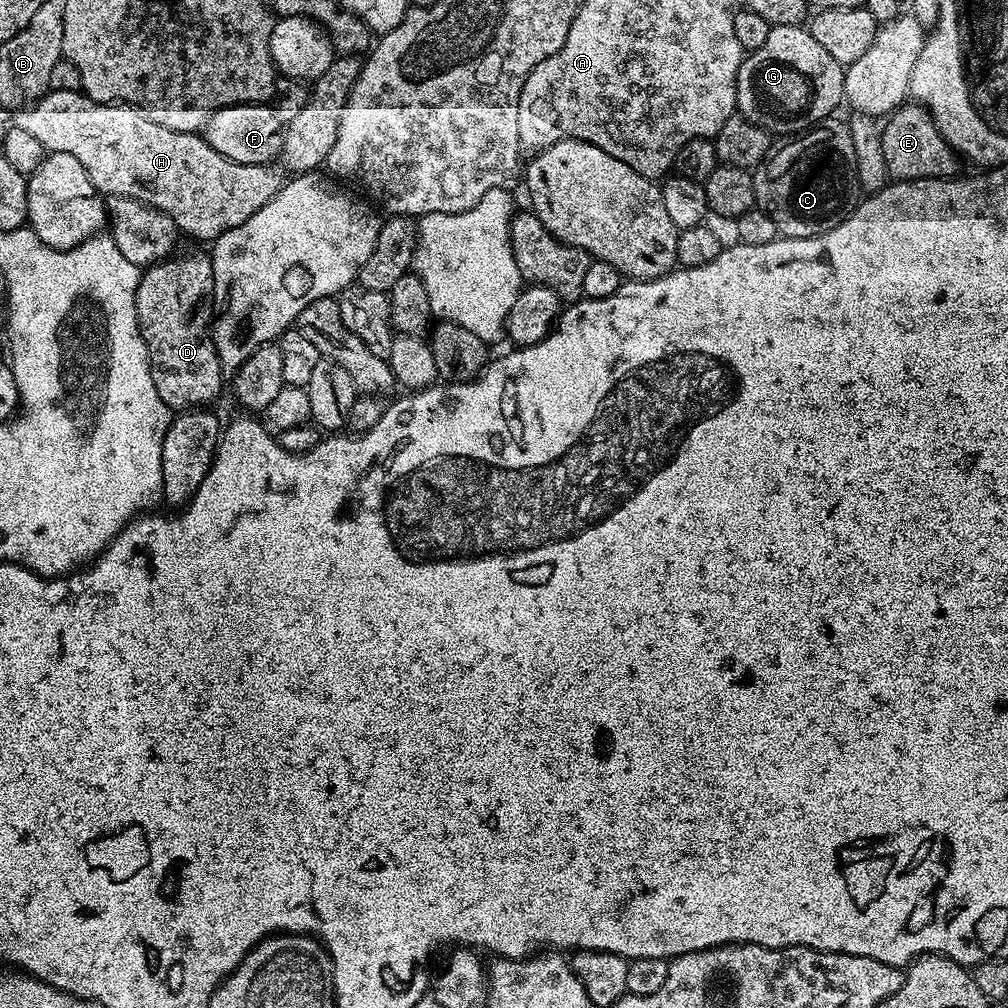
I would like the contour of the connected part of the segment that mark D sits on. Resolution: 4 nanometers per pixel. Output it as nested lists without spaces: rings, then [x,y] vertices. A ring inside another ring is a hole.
[[[207,251],[188,252],[181,260],[169,258],[161,260],[159,264],[153,264],[151,268],[143,269],[140,285],[136,291],[136,317],[140,323],[140,333],[148,347],[148,361],[152,364],[152,377],[154,378],[154,387],[158,389],[158,398],[166,402],[166,406],[173,410],[187,410],[190,408],[202,408],[211,405],[211,400],[220,392],[220,387],[225,387],[226,373],[220,366],[220,359],[216,353],[216,348],[212,345],[212,333],[210,325],[214,320],[214,300],[212,304],[212,291],[217,291],[217,284],[214,282],[214,270],[212,269],[212,257]]]

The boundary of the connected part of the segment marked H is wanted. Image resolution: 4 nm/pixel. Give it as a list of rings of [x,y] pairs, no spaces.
[[[49,90],[39,100],[19,109],[15,116],[14,126],[18,130],[27,130],[35,140],[42,142],[45,150],[71,154],[74,158],[78,158],[78,162],[82,162],[86,174],[90,174],[90,182],[97,192],[105,197],[121,196],[122,198],[137,200],[151,208],[157,208],[159,212],[166,214],[172,219],[172,223],[176,225],[183,235],[185,232],[186,235],[193,236],[196,240],[215,242],[222,234],[226,234],[226,230],[234,230],[234,226],[242,226],[242,222],[246,222],[246,218],[258,214],[258,210],[262,210],[262,206],[266,206],[266,202],[270,202],[270,198],[274,198],[274,194],[278,194],[282,183],[282,177],[280,177],[281,169],[279,167],[276,169],[276,166],[267,164],[239,164],[222,154],[218,154],[218,150],[214,150],[214,146],[210,146],[204,141],[203,135],[194,132],[179,132],[178,130],[170,130],[166,126],[158,126],[158,122],[151,120],[141,108],[134,108],[130,104],[99,104],[91,100],[89,96],[84,95],[83,91],[58,90],[54,92]]]

